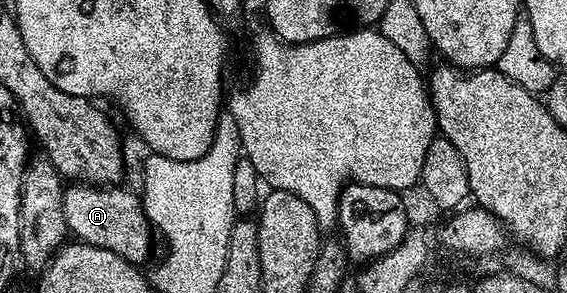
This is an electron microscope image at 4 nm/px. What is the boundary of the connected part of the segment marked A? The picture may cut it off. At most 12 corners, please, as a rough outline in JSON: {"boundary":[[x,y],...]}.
{"boundary":[[64,192],[73,239],[141,264],[154,230],[141,195]]}

